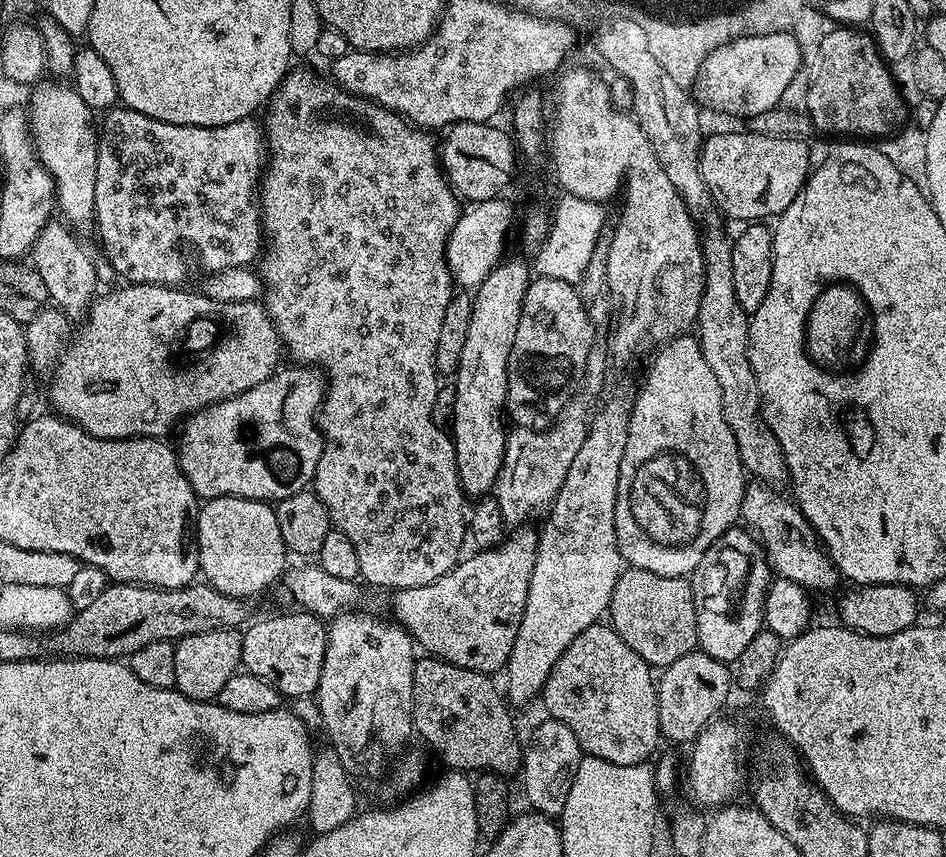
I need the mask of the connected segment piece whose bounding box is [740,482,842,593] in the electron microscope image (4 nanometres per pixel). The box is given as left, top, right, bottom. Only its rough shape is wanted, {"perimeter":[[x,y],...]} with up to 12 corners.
{"perimeter":[[744,489],[740,520],[779,579],[813,593],[842,577],[791,499]]}

